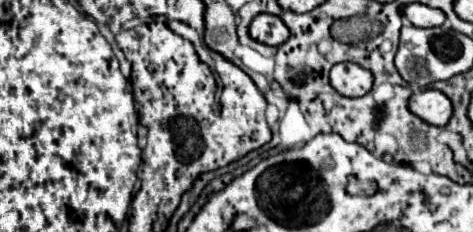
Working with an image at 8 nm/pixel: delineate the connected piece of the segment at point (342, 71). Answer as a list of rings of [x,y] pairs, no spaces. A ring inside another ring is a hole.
[[[338,63],[330,71],[330,85],[344,97],[362,97],[372,89],[372,73],[356,63]]]

